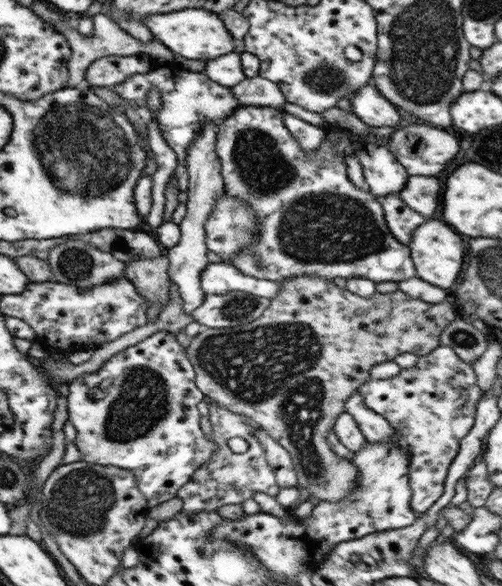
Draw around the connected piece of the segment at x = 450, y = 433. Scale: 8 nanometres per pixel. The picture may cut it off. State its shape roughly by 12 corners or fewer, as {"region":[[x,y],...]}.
{"region":[[449,346],[358,389],[411,453],[411,509],[443,495],[483,392]]}

